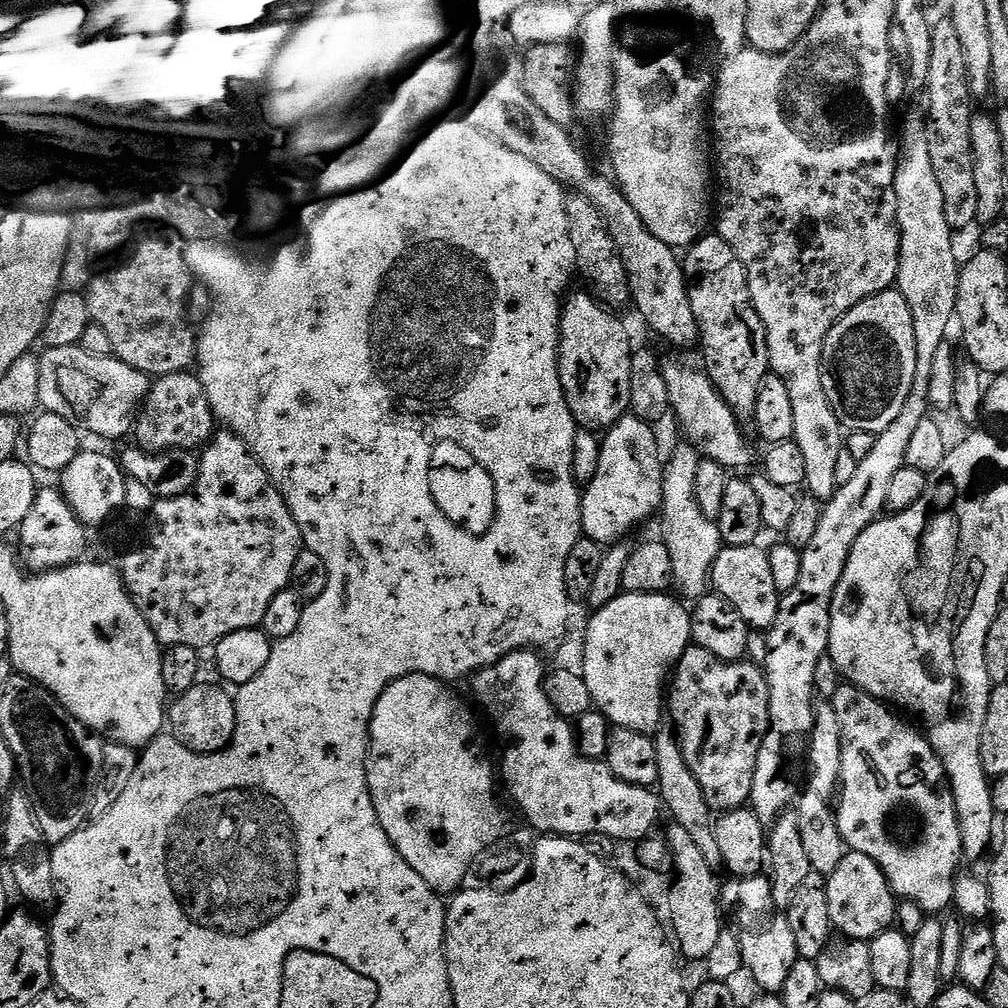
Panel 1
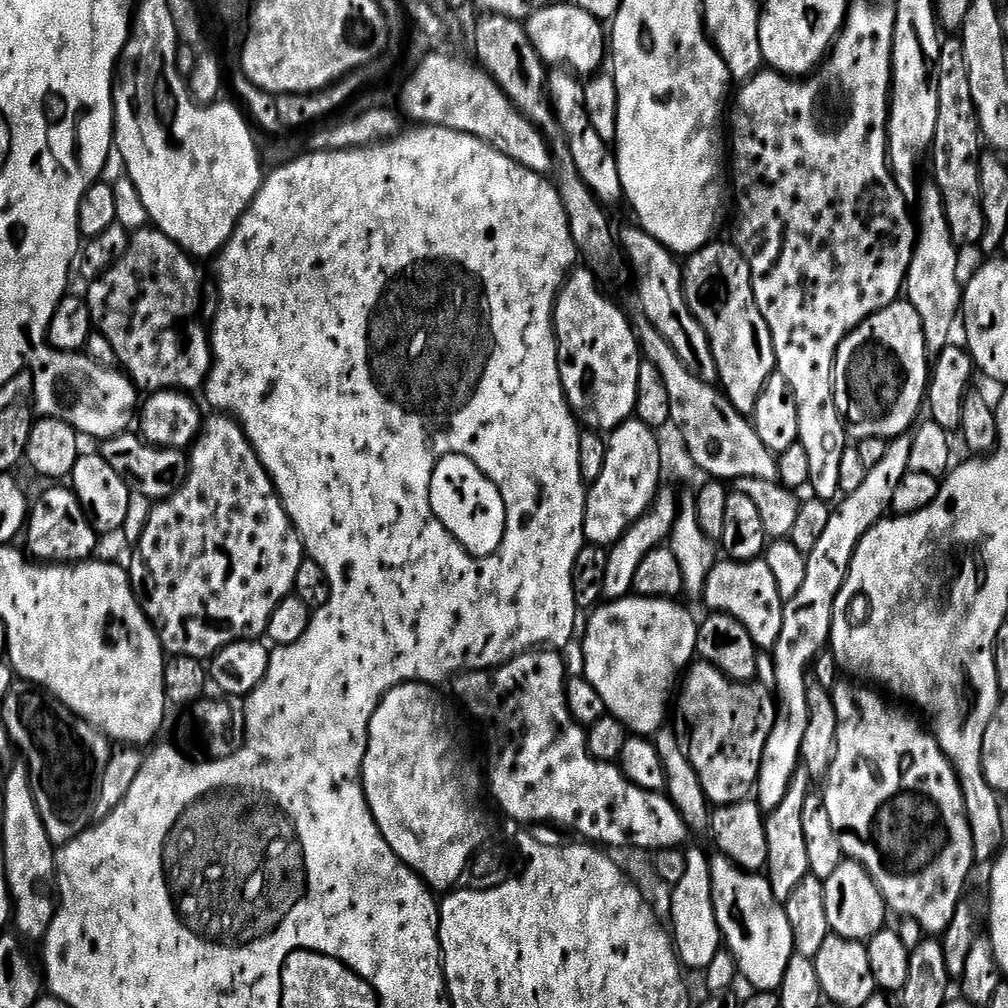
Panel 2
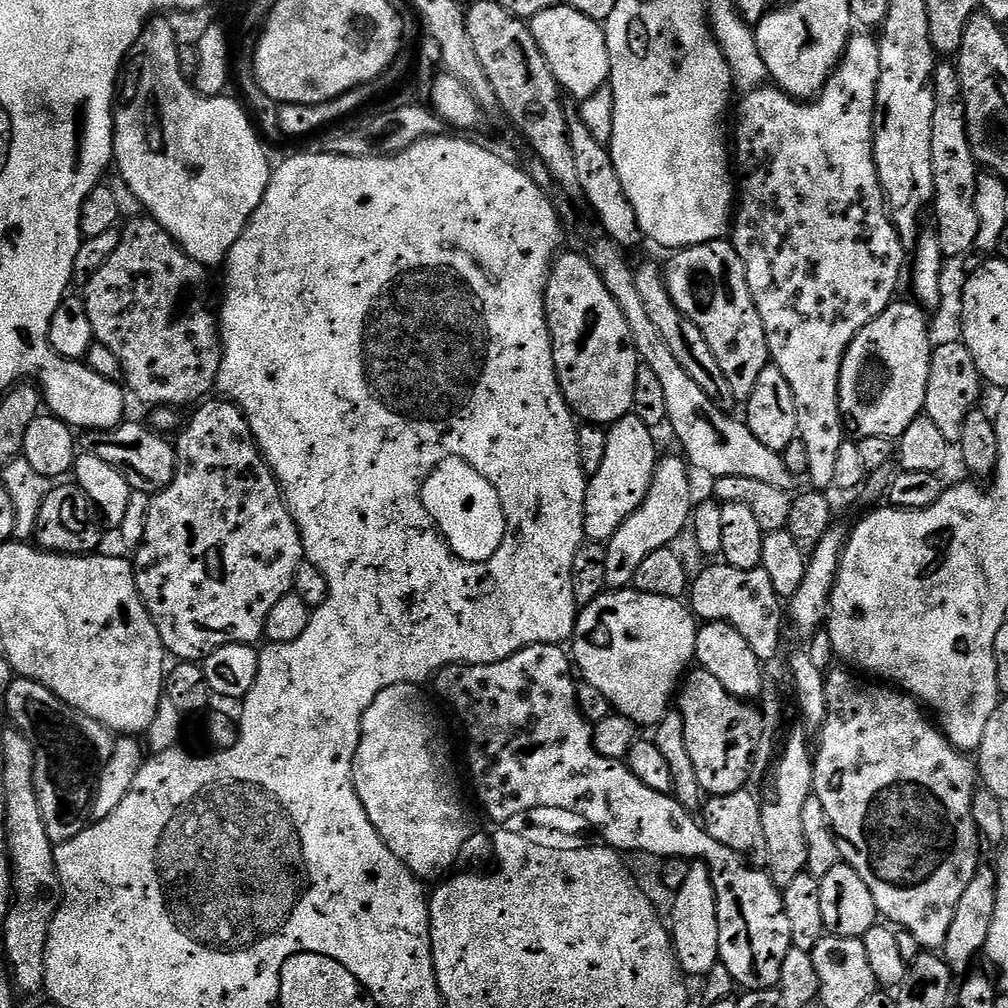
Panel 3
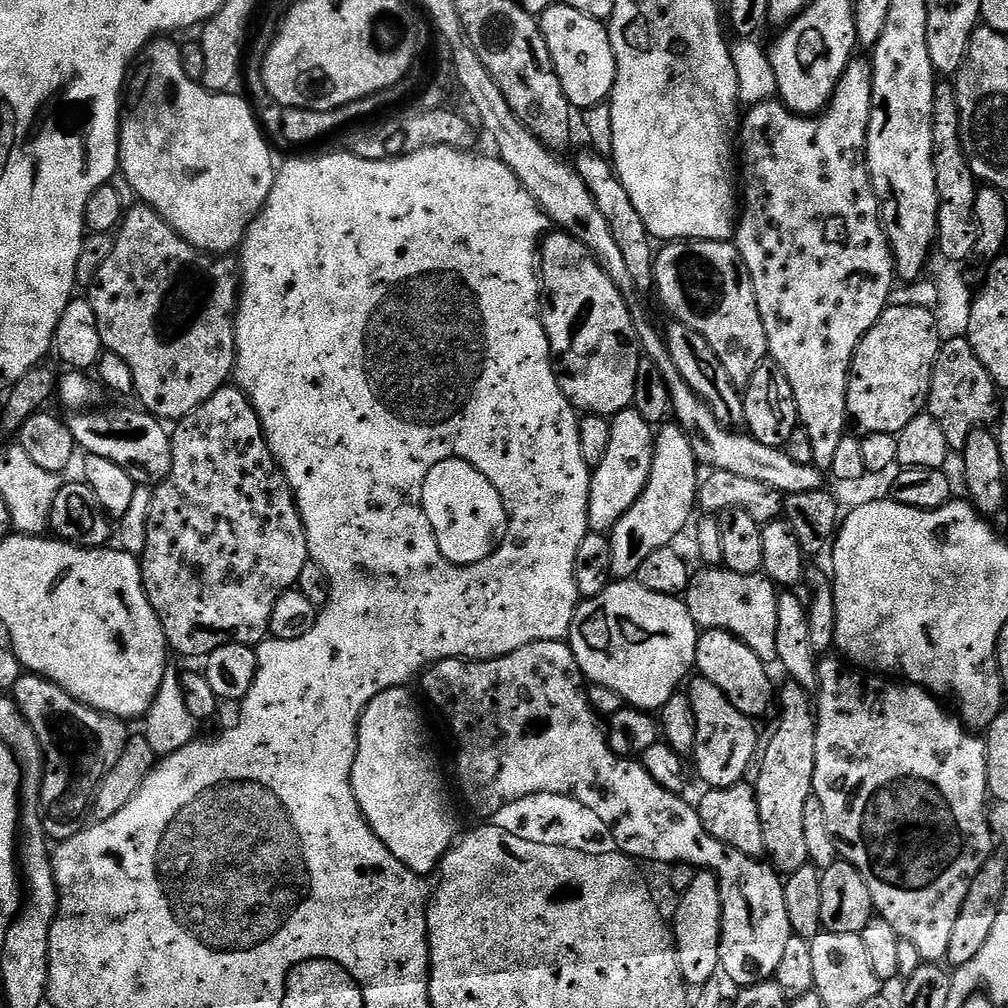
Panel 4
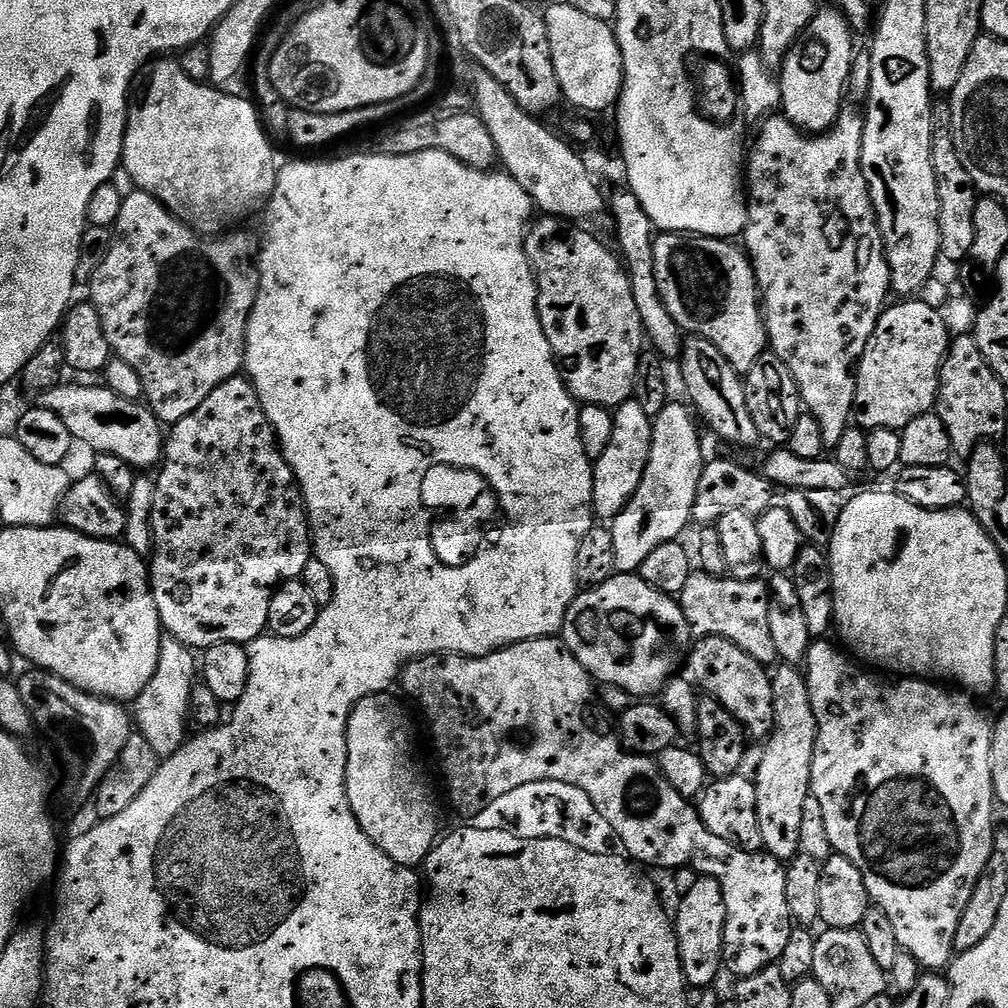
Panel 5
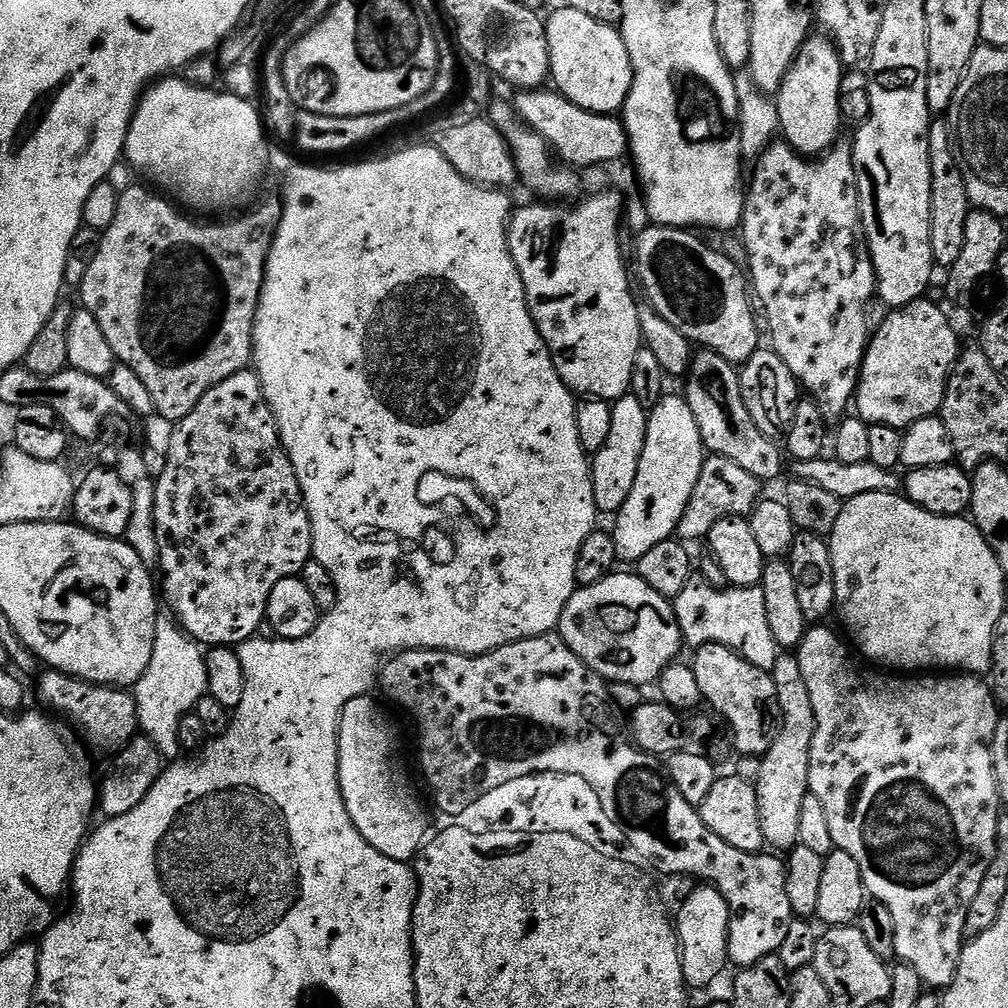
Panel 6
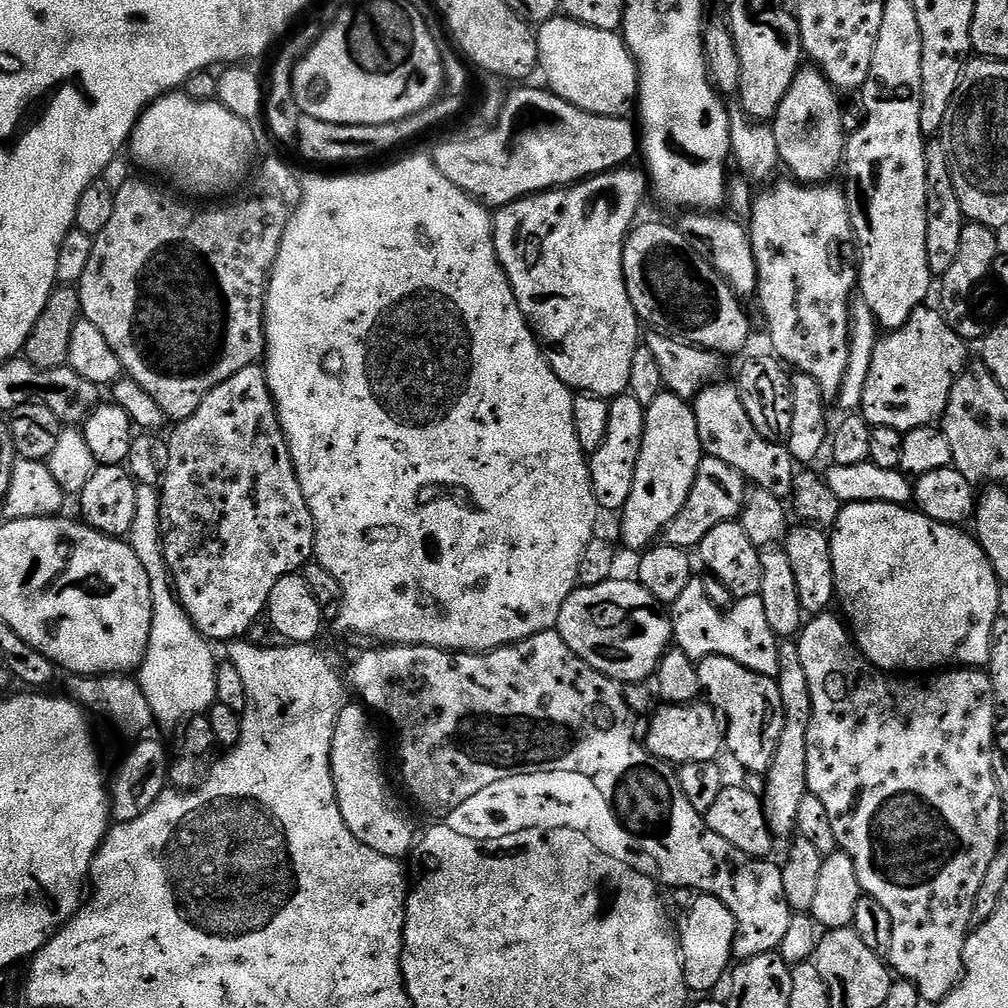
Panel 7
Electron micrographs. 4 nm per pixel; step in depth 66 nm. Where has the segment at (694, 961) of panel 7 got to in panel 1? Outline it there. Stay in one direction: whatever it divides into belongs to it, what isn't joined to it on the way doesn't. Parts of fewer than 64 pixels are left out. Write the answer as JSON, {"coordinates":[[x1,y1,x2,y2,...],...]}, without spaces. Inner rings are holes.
{"coordinates":[[674,822,669,823,666,839,676,863,674,879,671,881,672,893,668,896,668,916,672,919,670,932,679,955,685,961,704,962,710,950,717,944,722,931,720,925,722,896,718,891,718,884,716,888,717,873,708,865,702,850,698,850,698,845,691,840,690,834,686,834,686,830,682,830,682,826]]}

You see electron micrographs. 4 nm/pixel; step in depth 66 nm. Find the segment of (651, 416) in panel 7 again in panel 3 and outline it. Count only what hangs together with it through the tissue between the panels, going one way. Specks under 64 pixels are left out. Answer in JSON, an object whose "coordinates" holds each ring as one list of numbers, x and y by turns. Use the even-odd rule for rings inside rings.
{"coordinates":[[683,455,668,456,656,465,656,473,650,482,650,490,640,503,640,508,626,518,626,522,618,529,606,547,606,582,612,590,624,590,632,584,634,574,638,574,638,566,654,550,669,547,680,536,680,531,689,527,693,516,694,499,692,500,692,480,688,477,690,465]]}

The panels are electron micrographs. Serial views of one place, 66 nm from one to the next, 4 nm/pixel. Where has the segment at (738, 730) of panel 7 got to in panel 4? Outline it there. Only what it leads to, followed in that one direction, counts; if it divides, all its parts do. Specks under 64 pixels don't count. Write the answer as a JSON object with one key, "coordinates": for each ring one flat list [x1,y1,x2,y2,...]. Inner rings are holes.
{"coordinates":[[705,628,700,632,695,671,703,679,714,682,714,686,718,686,718,690,722,690,728,701,742,710,742,714,759,718,767,714,771,704,773,707,774,684,772,688,772,680,768,677,769,665,763,664,758,654,754,654,750,646,746,646,746,642,726,630]]}

